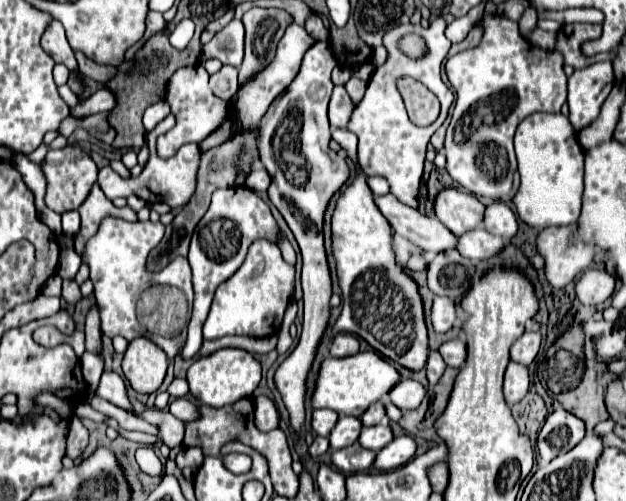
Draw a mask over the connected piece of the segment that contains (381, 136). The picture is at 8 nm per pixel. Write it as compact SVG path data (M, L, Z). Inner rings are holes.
M438 17L438 19L430 21L428 29L412 23L412 25L396 27L394 31L388 31L384 45L388 47L390 57L382 67L376 67L374 75L368 81L366 95L356 105L352 121L348 125L348 129L358 135L358 165L364 171L364 175L366 177L380 175L380 177L388 179L392 195L396 195L404 205L410 205L410 207L418 207L418 187L420 187L420 177L422 177L422 165L426 159L426 145L428 145L432 133L444 123L444 119L448 115L448 107L454 101L452 91L444 85L444 81L440 77L442 61L450 49L450 41L446 39L444 29L446 29L446 21L442 17ZM410 33L420 35L426 43L426 53L416 61L400 49L400 39ZM406 75L420 81L422 85L426 85L440 99L442 111L440 111L440 117L436 119L436 123L432 123L428 127L418 127L408 119L404 101L396 87L396 79L406 77Z

